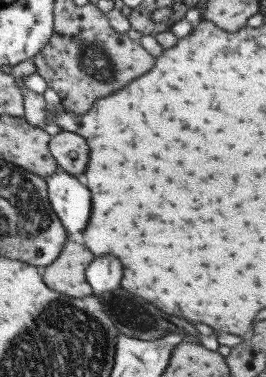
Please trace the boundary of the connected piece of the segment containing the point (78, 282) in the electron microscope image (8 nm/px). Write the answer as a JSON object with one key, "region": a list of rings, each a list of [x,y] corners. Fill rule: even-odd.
{"region":[[[67,241],[59,256],[42,268],[44,283],[55,292],[75,299],[83,299],[94,294],[87,282],[85,271],[95,256],[83,244]]]}

